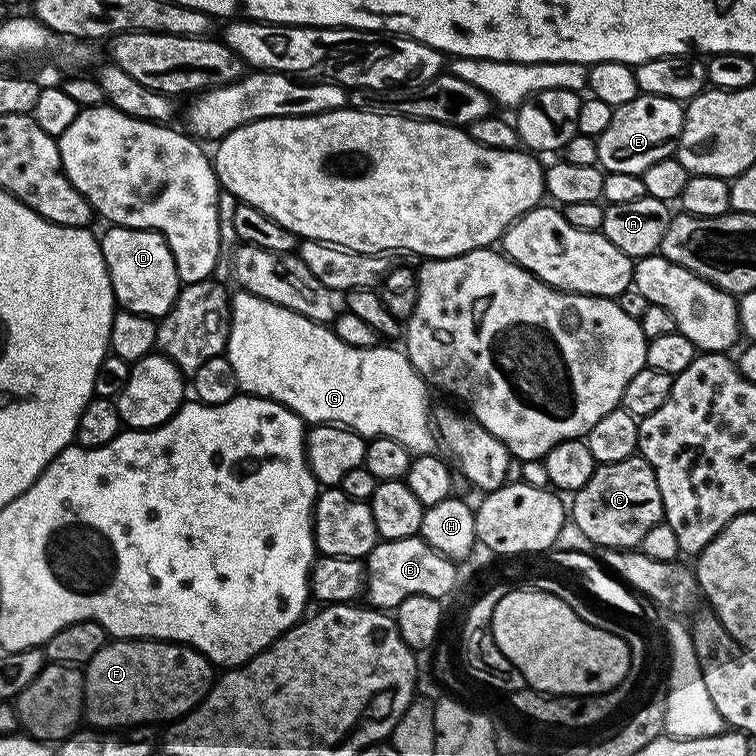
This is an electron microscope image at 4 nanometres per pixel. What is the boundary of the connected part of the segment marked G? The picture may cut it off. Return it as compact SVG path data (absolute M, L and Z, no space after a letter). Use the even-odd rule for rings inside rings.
M243 290L231 293L226 355L230 366L234 366L234 374L238 374L241 393L276 400L291 412L297 412L301 420L309 425L338 424L365 438L394 438L394 442L402 442L408 452L417 456L435 453L438 437L434 431L433 413L428 413L429 385L424 383L415 366L408 361L407 351L392 348L396 346L384 347L388 348L350 346L342 342L331 327L315 324L294 310L286 310Z

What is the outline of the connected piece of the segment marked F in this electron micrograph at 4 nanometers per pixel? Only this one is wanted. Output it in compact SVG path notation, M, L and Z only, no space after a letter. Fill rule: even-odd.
M117 640L104 645L83 669L84 715L93 729L115 730L131 728L133 724L151 725L152 720L171 722L192 711L204 701L214 683L214 665L205 656L187 644L173 644L170 640Z

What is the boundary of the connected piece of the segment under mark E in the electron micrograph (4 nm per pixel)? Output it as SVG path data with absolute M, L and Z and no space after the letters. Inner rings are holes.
M647 94L635 96L630 102L612 109L610 126L606 126L598 138L599 167L605 173L643 176L654 162L662 162L662 158L675 153L684 125L684 110L685 105L679 100Z

